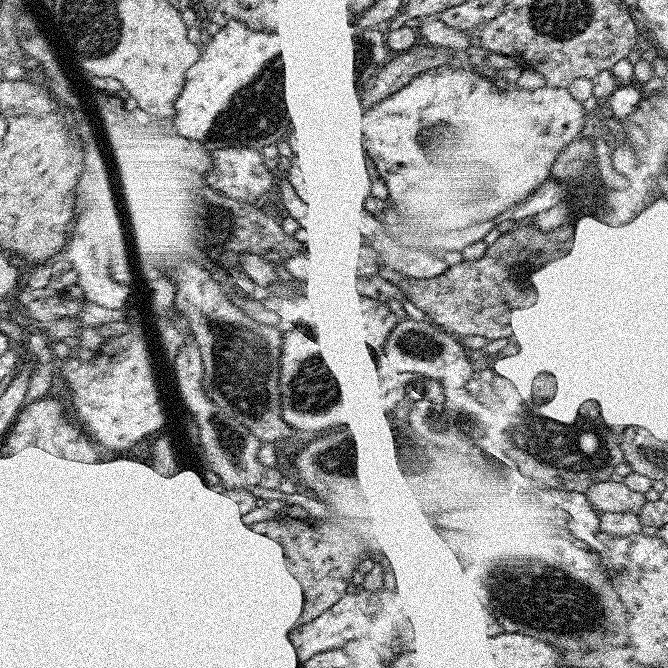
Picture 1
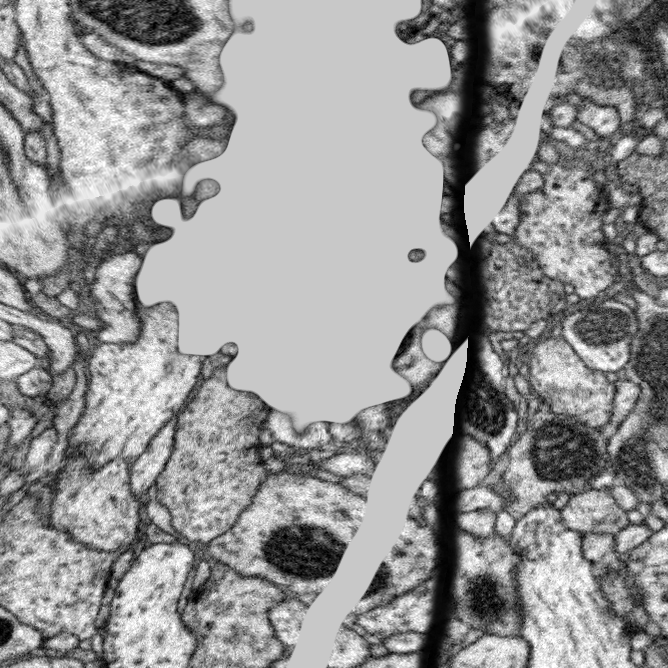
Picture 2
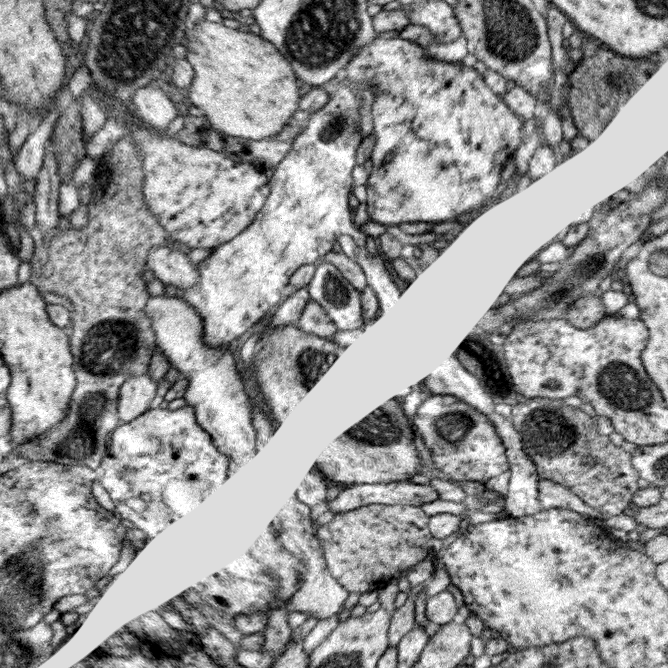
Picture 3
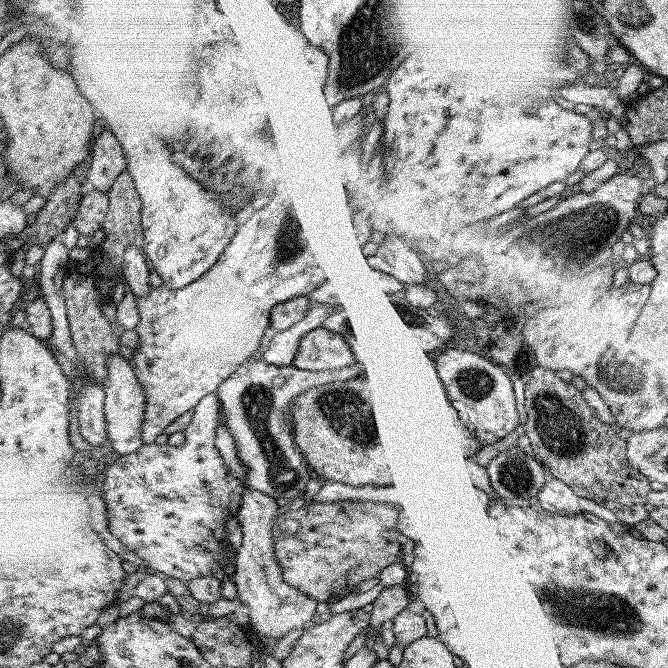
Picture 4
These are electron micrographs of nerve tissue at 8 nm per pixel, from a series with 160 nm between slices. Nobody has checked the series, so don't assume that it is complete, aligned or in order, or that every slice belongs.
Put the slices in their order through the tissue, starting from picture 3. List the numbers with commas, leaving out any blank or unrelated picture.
3, 4, 1, 2

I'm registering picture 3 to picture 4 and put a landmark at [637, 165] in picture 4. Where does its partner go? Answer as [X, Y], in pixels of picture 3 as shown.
[624, 210]

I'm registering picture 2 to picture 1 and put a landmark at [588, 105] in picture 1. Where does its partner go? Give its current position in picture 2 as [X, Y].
[578, 149]

